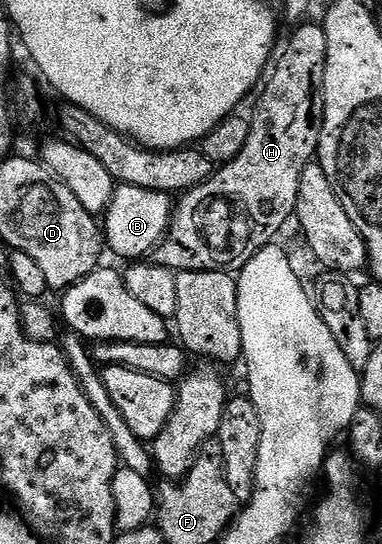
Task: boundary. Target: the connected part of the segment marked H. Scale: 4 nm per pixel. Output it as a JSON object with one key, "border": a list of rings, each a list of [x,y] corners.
{"border":[[[304,21],[299,24],[300,27],[288,39],[288,44],[284,47],[284,52],[275,60],[274,66],[271,68],[270,74],[267,76],[266,82],[263,84],[264,96],[256,103],[256,112],[250,115],[252,128],[250,129],[250,137],[246,137],[246,146],[243,147],[242,153],[238,153],[238,157],[234,157],[234,161],[223,164],[213,174],[211,179],[199,184],[187,193],[179,196],[178,202],[175,204],[172,212],[172,224],[168,227],[168,234],[164,236],[164,240],[154,252],[154,262],[163,267],[170,268],[171,271],[226,271],[229,273],[239,273],[250,261],[250,257],[257,255],[264,247],[269,246],[273,242],[272,239],[284,226],[295,216],[295,203],[298,199],[298,187],[302,178],[302,169],[307,163],[313,162],[317,158],[320,149],[320,125],[321,116],[324,114],[324,66],[326,65],[326,33],[323,26],[319,22],[308,23]]]}

